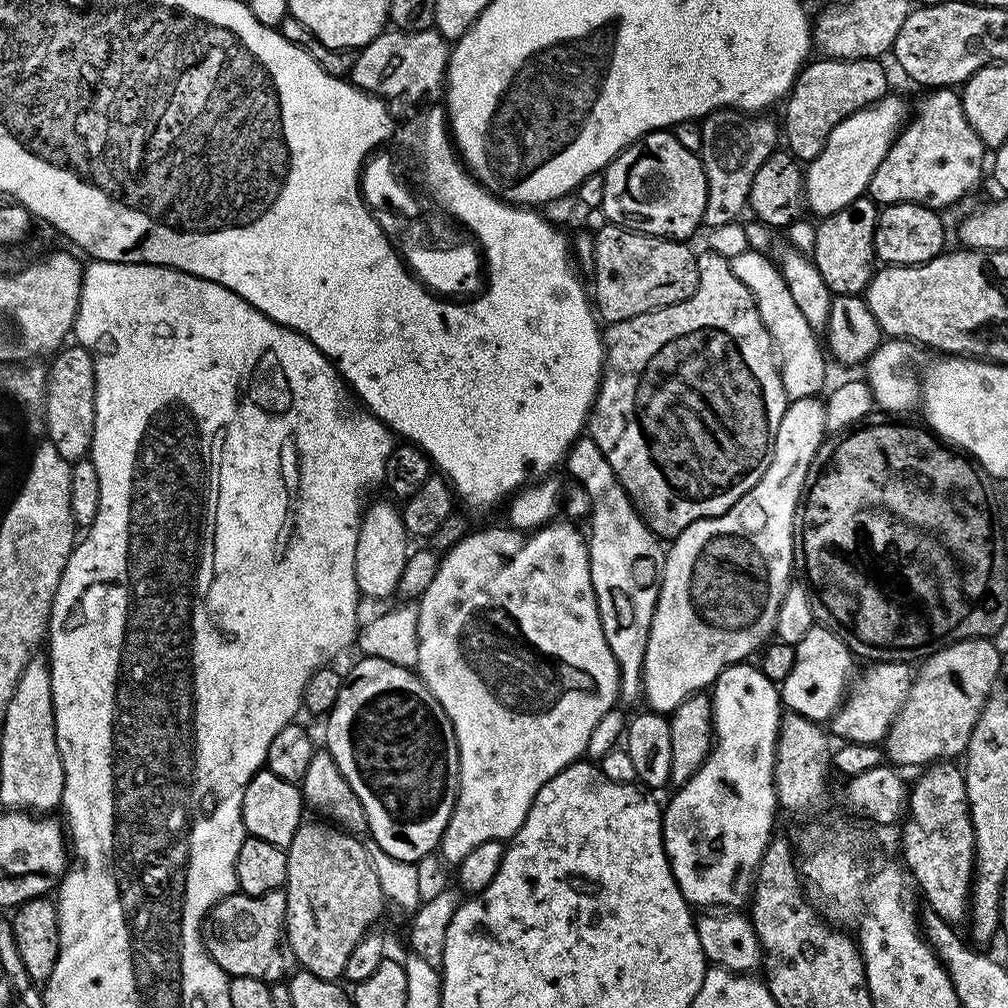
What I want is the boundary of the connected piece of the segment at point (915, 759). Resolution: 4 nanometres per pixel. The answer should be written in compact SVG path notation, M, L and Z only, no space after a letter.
M988 638L959 640L953 644L947 644L942 650L927 657L919 665L912 681L912 690L908 693L908 700L900 709L896 721L889 726L888 735L882 741L882 749L884 748L885 754L893 760L889 760L893 765L920 764L919 766L927 766L933 762L955 761L963 757L964 752L968 749L970 734L998 678L1001 649L995 648L992 643L993 641Z

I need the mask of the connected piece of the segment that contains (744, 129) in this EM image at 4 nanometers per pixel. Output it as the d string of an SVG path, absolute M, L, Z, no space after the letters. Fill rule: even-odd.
M735 110L714 111L703 117L700 126L698 155L708 179L703 227L724 228L746 212L750 182L754 182L754 174L758 174L762 162L777 151L782 132L777 121L775 124L768 114L745 114Z

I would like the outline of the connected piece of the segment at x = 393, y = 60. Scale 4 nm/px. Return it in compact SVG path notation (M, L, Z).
M432 28L421 32L385 30L356 52L350 82L385 102L392 102L395 96L401 96L408 104L423 105L435 101L432 99L445 91L449 51L449 41Z

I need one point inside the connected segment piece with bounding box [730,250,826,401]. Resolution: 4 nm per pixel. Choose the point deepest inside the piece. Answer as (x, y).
(801, 358)

